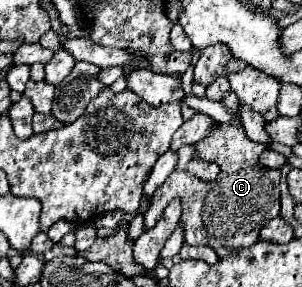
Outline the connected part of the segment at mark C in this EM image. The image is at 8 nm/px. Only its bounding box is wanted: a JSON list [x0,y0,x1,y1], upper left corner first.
[144,90,280,258]

